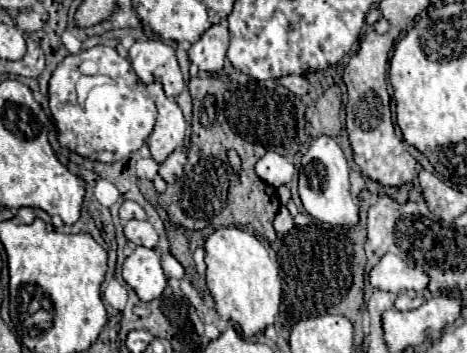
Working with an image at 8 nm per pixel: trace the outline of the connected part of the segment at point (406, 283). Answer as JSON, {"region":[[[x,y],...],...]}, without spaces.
{"region":[[[385,254],[369,272],[369,282],[379,290],[399,294],[403,290],[425,290],[429,284],[429,276],[419,268],[411,268],[399,256]]]}

